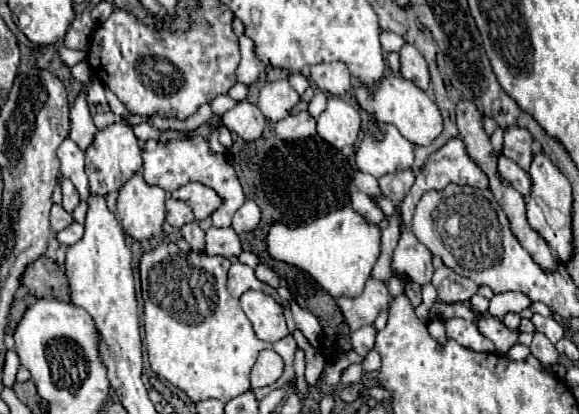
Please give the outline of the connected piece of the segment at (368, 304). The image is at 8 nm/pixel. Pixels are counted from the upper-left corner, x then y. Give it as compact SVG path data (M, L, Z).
M368 280L364 292L358 298L338 298L336 300L348 326L352 330L358 330L362 326L368 326L376 320L376 316L386 310L392 302L392 294L384 282L378 280Z

